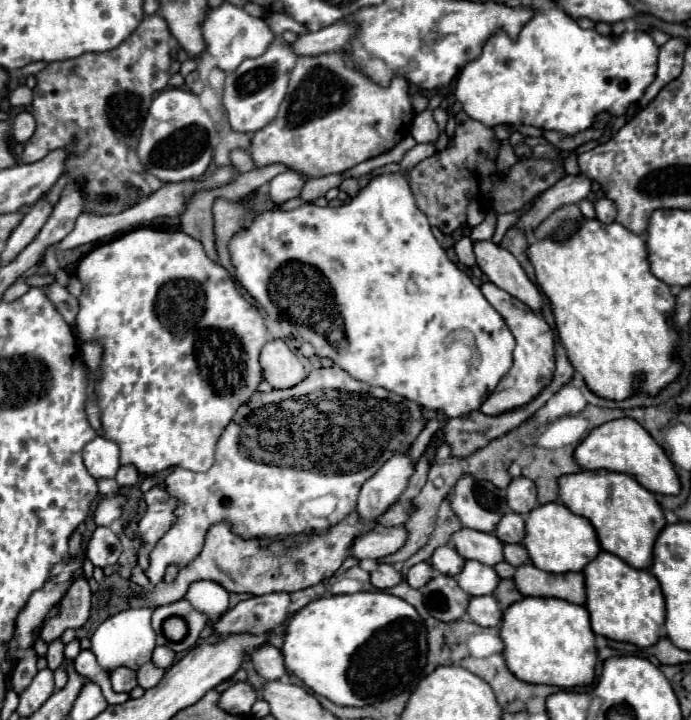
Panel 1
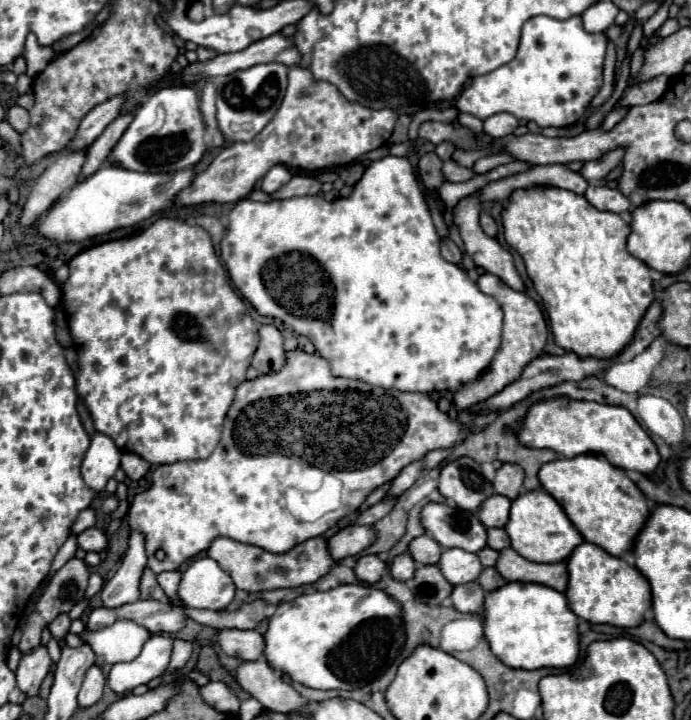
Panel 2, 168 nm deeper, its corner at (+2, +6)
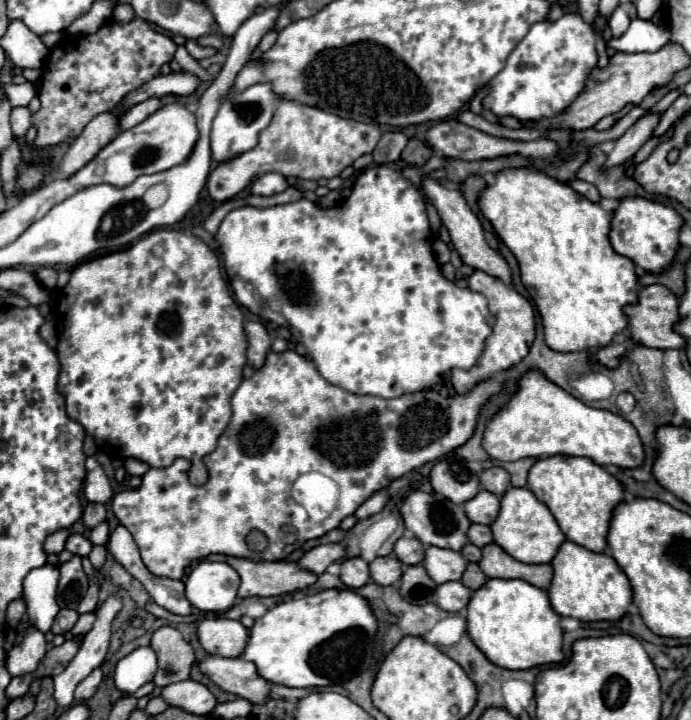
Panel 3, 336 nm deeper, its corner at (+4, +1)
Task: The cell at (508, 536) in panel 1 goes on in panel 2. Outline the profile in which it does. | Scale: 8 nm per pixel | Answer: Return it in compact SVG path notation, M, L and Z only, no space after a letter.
M491 495L483 505L477 509L477 517L485 527L505 527L509 519L511 501L503 495Z

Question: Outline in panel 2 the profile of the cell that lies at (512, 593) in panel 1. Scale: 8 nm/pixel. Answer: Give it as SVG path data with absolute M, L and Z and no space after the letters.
M485 567L485 569L483 569L483 573L479 575L477 583L483 587L483 591L485 591L485 593L489 593L489 591L493 591L493 589L501 587L505 581L503 581L503 579L501 579L501 575L495 571L495 567Z

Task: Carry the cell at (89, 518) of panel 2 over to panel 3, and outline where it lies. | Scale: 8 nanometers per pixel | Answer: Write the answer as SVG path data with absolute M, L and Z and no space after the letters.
M59 530L57 534L51 534L47 540L45 540L45 552L47 554L59 554L65 550L65 542L67 538L71 536L73 532L71 530Z

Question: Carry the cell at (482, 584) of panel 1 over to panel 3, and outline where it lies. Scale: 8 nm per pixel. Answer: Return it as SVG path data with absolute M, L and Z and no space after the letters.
M429 546L425 550L425 568L427 574L437 582L445 584L451 580L461 580L461 576L467 570L467 560L463 558L461 552L455 550L445 550L437 546Z

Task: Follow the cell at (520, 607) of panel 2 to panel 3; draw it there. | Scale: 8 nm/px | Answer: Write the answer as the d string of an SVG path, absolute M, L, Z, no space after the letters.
M489 580L477 592L473 592L467 604L467 634L477 642L477 648L495 664L509 670L525 670L543 664L561 664L563 654L563 628L561 616L553 610L549 594L525 580Z

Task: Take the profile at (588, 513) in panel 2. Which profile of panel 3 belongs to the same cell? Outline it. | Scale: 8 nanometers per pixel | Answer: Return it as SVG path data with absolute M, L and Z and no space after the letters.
M575 456L537 460L533 470L529 470L527 488L547 504L567 540L585 546L591 552L605 552L613 510L623 502L623 486L603 466L597 466L591 458Z

